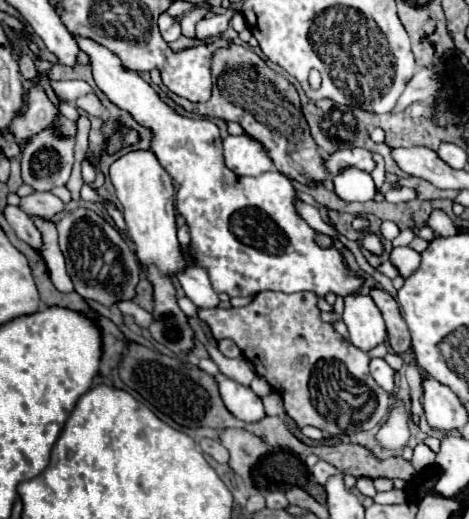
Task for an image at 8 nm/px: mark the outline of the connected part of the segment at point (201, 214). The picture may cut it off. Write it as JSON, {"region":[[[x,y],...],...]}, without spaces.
{"region":[[[77,37],[77,43],[79,49],[89,55],[93,79],[107,99],[151,131],[151,151],[177,183],[177,211],[189,225],[191,243],[197,251],[199,263],[209,269],[209,279],[217,293],[227,293],[229,297],[253,297],[261,291],[313,291],[315,295],[323,297],[333,291],[335,295],[345,297],[347,293],[359,291],[363,279],[353,275],[343,265],[337,247],[331,245],[329,249],[321,249],[321,245],[317,245],[317,231],[299,215],[295,205],[295,187],[285,175],[279,171],[267,171],[259,177],[239,177],[229,167],[225,167],[219,127],[213,121],[191,119],[175,113],[143,77],[125,69],[113,51],[97,45],[97,41],[89,41],[89,37]]]}

